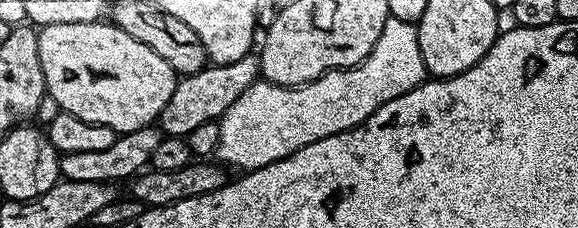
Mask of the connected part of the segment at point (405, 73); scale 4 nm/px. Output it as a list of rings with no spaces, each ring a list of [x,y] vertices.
[[[389,16],[374,50],[355,68],[340,68],[337,72],[327,72],[317,80],[302,84],[298,88],[284,88],[280,84],[267,82],[252,84],[250,90],[246,90],[246,94],[242,94],[242,98],[238,98],[238,102],[234,102],[234,106],[230,106],[230,110],[226,110],[222,117],[219,163],[229,169],[251,170],[285,160],[302,146],[310,146],[310,142],[318,142],[322,138],[330,138],[339,132],[357,128],[386,102],[414,90],[419,84],[423,84],[425,79],[426,69],[422,50],[418,46],[416,25]]]

